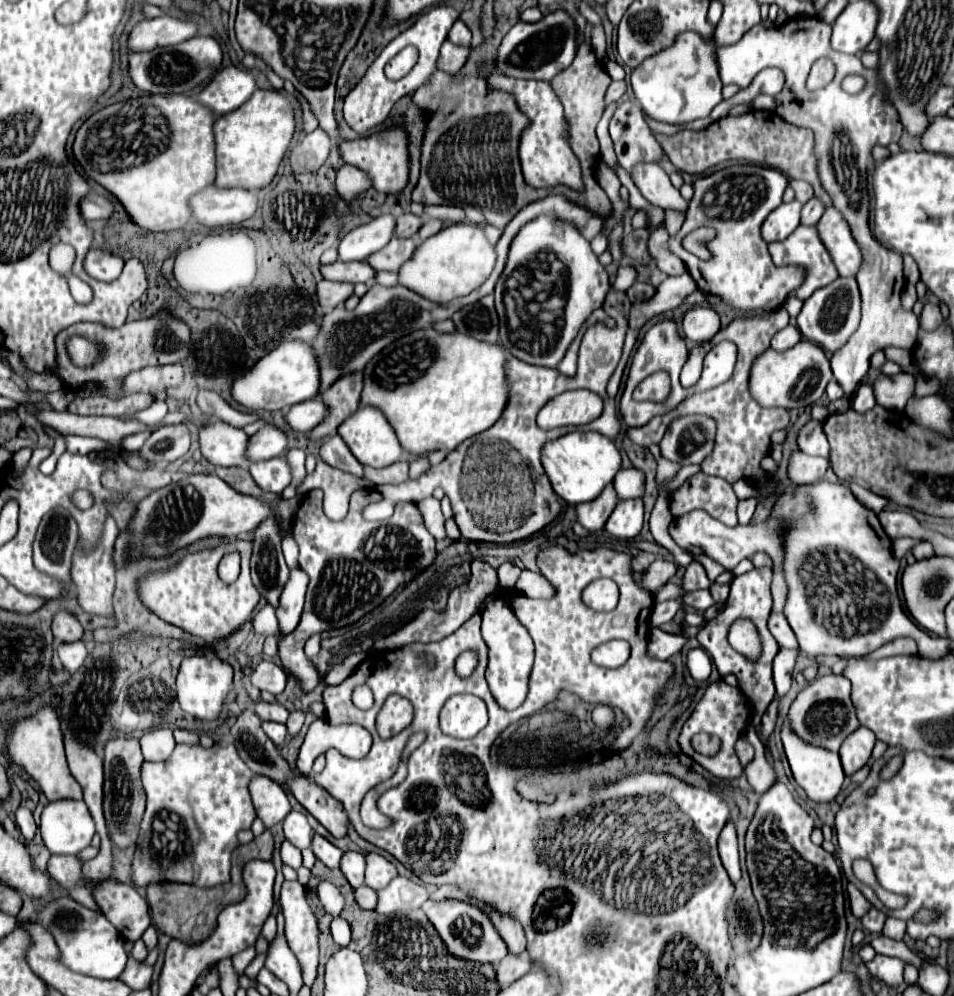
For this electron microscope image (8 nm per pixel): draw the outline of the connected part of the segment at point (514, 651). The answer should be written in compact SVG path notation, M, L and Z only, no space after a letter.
M488 596L484 601L481 633L490 647L490 661L486 669L486 681L488 681L490 693L502 709L508 709L508 711L516 709L518 705L522 705L528 693L528 675L534 661L534 643L526 627L522 627L522 623L508 607L508 603L494 596Z

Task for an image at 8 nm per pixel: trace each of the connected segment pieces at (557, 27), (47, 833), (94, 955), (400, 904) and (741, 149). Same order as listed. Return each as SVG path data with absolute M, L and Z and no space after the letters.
M556 11L546 15L538 23L522 23L518 21L502 39L494 65L502 75L520 77L520 79L542 79L550 81L556 73L568 67L568 57L576 55L576 21L564 13Z
M58 799L44 807L40 835L52 855L76 855L90 845L94 821L84 801Z
M54 897L50 905L42 905L38 911L38 923L56 939L60 949L60 959L66 967L76 973L98 977L98 979L118 979L126 965L124 939L114 929L114 925L100 911L92 911L72 897Z
M394 877L386 889L378 891L378 905L376 911L382 915L390 915L396 911L410 911L418 909L428 899L426 887L414 883L408 877Z
M752 109L738 117L732 117L732 115L722 117L702 131L680 131L676 135L656 133L656 139L662 145L668 159L674 163L674 167L682 173L698 175L722 161L744 161L754 165L766 165L782 171L790 179L802 179L810 183L814 187L814 197L818 197L824 203L824 207L832 205L816 173L812 129L790 125L788 121L780 119L774 111Z

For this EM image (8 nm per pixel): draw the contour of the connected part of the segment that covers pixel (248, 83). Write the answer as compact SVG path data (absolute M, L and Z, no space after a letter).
M228 65L222 67L204 87L204 91L198 95L198 103L210 107L214 115L224 115L244 105L254 91L254 77L248 71Z

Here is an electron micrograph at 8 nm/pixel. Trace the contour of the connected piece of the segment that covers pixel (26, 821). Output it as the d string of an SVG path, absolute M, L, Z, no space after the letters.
M20 805L18 811L16 811L16 825L18 825L18 829L24 835L26 845L28 845L34 839L34 835L36 835L37 825L34 817L32 817L32 813L24 805Z

